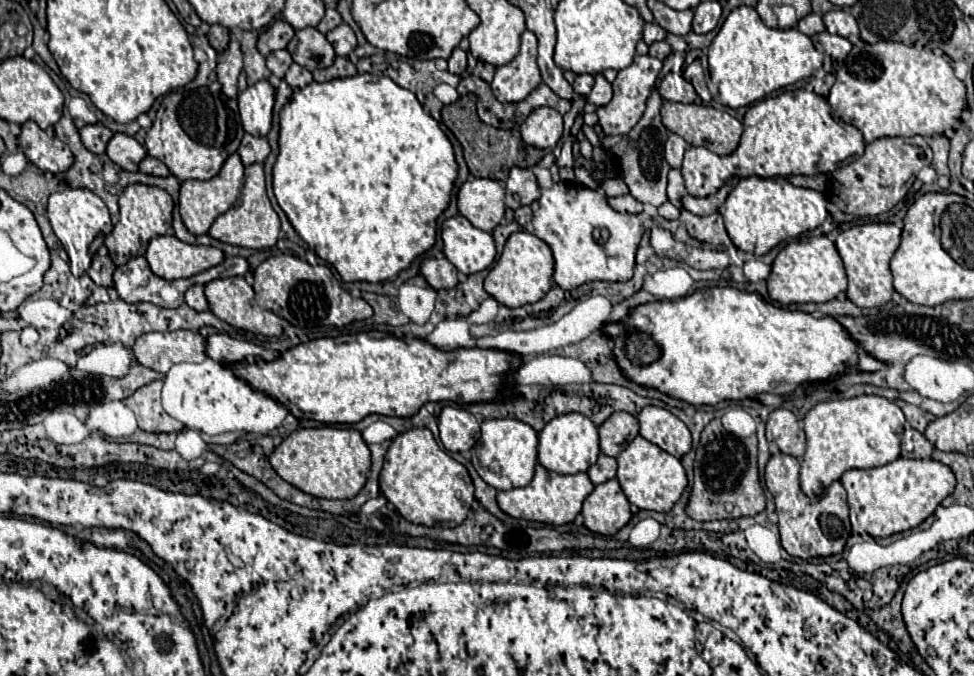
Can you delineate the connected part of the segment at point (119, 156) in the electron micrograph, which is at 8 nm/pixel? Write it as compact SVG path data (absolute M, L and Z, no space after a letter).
M114 134L106 150L108 158L126 172L138 172L140 160L146 156L144 146L126 134Z

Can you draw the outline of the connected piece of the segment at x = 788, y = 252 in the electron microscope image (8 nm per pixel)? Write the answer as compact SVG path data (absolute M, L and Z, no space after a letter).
M808 236L790 242L774 260L768 278L768 294L782 306L828 302L846 290L846 272L834 242L826 236Z

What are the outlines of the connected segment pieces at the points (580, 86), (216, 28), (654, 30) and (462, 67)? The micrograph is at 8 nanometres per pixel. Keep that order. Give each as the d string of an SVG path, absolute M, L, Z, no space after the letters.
M580 74L576 78L576 82L572 84L572 88L578 96L586 96L592 90L592 86L594 86L594 76L592 74Z
M214 24L210 26L210 32L208 32L208 42L210 46L216 50L216 52L224 52L228 42L230 42L230 36L228 36L228 30L220 24Z
M646 24L644 26L644 42L650 46L656 40L664 40L666 38L666 30L662 30L658 24Z
M456 48L452 56L448 58L448 72L462 76L466 72L466 52L462 48Z

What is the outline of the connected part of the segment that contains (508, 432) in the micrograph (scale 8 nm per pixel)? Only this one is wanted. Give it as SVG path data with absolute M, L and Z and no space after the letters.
M498 418L498 420L486 420L482 422L482 436L480 446L472 456L472 464L480 478L494 486L496 490L510 490L518 486L530 484L534 476L534 468L538 464L536 460L536 446L538 446L538 434L532 426L526 426L524 422L518 422L514 418Z

